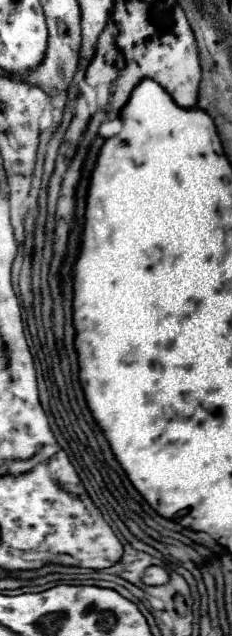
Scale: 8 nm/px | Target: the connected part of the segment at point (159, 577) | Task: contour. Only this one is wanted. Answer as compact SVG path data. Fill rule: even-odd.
M149 567L143 575L145 585L165 585L169 581L169 575L163 567Z

